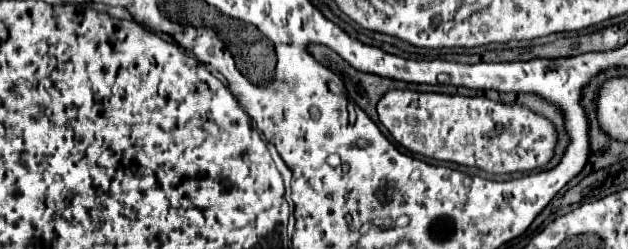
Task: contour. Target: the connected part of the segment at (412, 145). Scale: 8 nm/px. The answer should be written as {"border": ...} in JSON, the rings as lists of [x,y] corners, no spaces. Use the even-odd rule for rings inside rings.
{"border":[[[391,90],[379,100],[377,114],[379,114],[381,124],[407,150],[433,158],[433,160],[455,162],[461,166],[475,166],[489,174],[529,172],[539,166],[545,166],[553,158],[555,146],[557,146],[557,130],[551,120],[543,118],[541,114],[531,112],[529,108],[521,104],[503,104],[503,102],[489,100],[485,96],[469,98],[469,96],[459,96],[459,94]]]}

